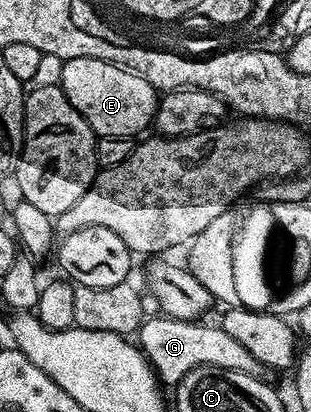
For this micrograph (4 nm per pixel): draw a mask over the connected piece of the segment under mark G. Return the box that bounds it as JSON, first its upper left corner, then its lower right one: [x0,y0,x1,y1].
[139,313,266,385]

